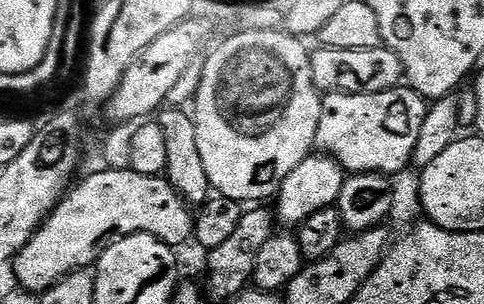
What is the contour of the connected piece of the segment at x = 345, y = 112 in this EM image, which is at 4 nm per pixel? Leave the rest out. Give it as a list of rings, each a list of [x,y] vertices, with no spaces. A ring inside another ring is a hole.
[[[406,85],[389,89],[385,93],[369,93],[368,95],[346,95],[344,91],[333,91],[322,96],[323,108],[321,121],[317,125],[315,146],[327,158],[335,160],[344,172],[364,175],[377,173],[395,177],[411,163],[411,154],[417,145],[417,137],[421,133],[421,121],[425,121],[428,100],[422,99],[416,91]]]

